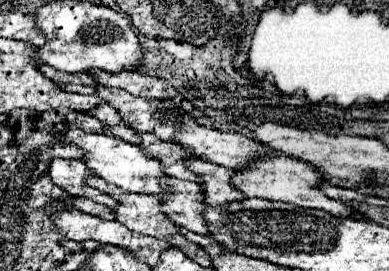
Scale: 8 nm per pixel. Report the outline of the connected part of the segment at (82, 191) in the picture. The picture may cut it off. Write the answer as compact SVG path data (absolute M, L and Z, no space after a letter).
M52 159L50 161L50 179L62 187L64 191L68 191L74 197L84 197L84 199L92 199L96 203L102 203L110 209L116 209L118 201L114 201L112 197L104 197L102 191L92 189L90 185L86 185L86 179L92 177L94 173L90 173L90 169L86 169L86 163L82 159L78 161L70 161L70 159Z

